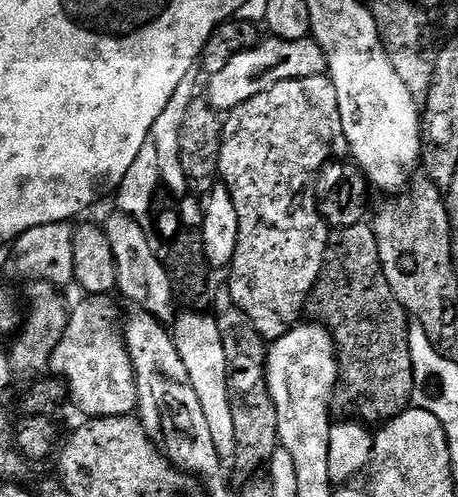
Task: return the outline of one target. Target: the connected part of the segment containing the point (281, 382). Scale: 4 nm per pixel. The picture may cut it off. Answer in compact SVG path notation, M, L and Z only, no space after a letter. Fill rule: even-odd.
M297 324L284 335L273 341L267 351L267 380L269 394L273 398L277 413L277 436L279 445L293 458L316 458L324 462L330 448L330 430L333 423L328 420L328 409L332 406L332 393L337 393L340 380L340 364L336 356L336 341L324 326Z

